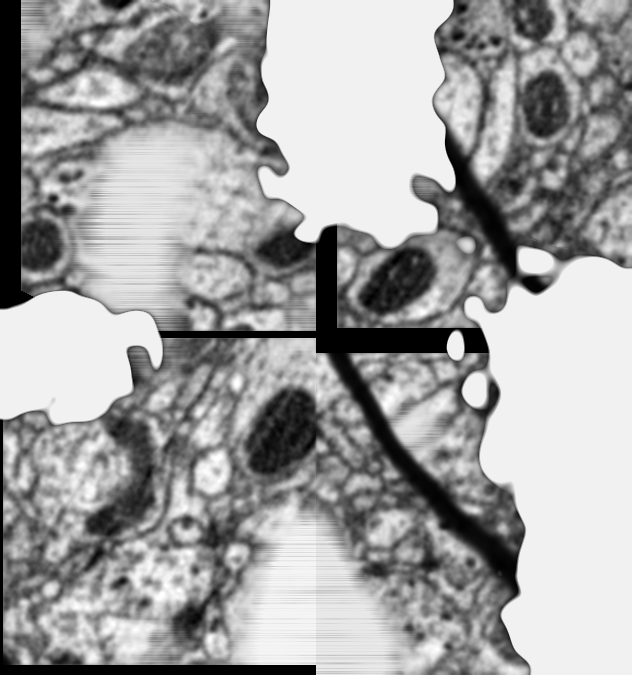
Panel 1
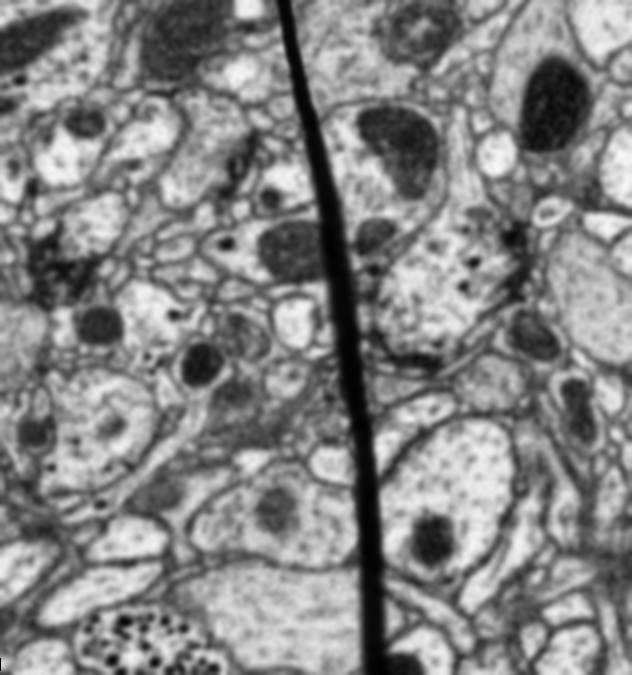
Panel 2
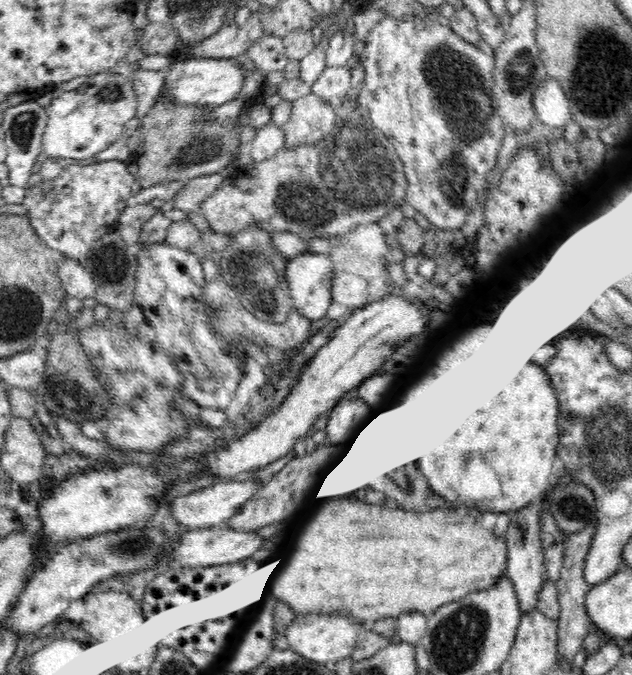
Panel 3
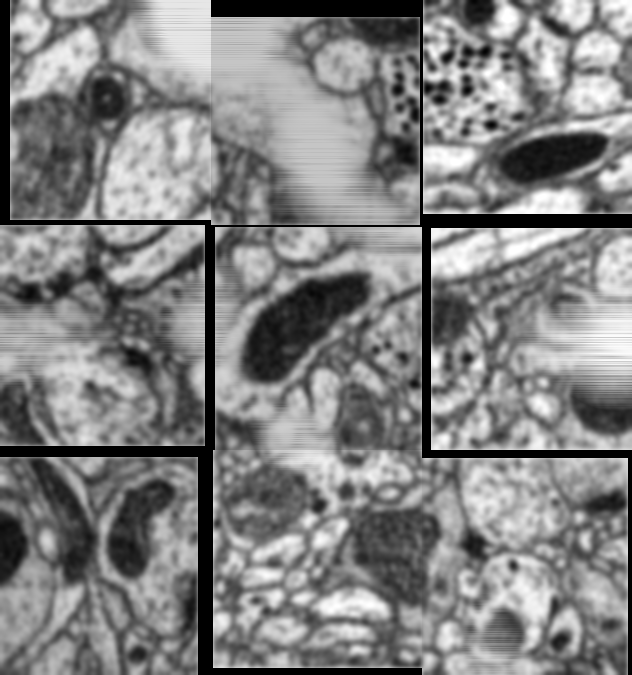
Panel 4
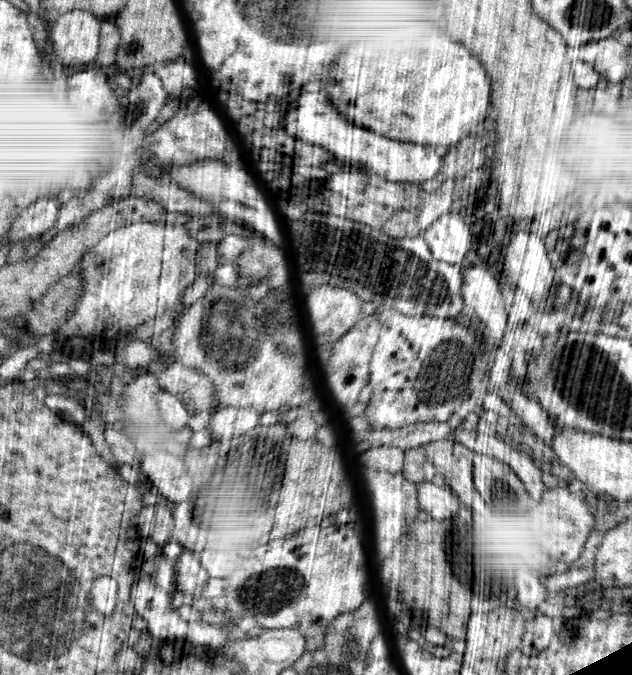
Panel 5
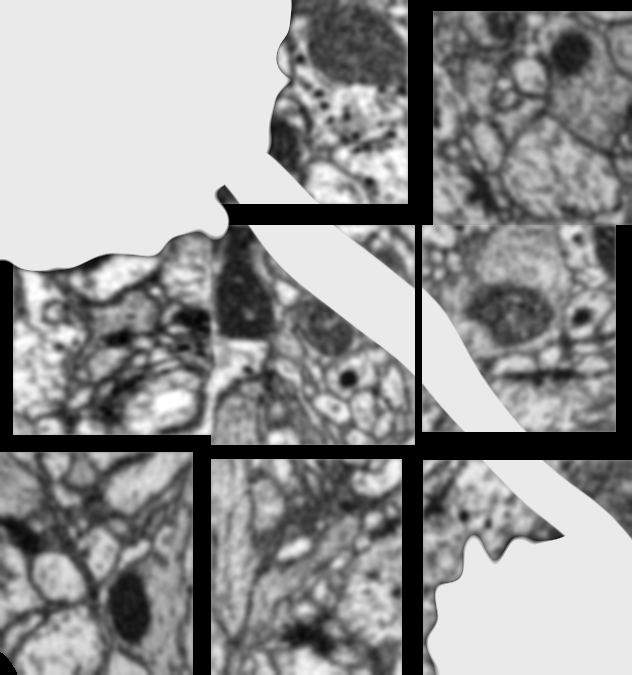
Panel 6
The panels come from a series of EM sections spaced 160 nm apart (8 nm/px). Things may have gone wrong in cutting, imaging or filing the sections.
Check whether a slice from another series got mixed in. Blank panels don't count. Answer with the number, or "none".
none

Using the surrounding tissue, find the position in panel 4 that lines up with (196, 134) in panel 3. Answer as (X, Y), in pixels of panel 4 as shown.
(411, 546)

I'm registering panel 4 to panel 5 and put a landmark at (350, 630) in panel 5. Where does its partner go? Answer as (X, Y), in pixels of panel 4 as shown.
(582, 603)

